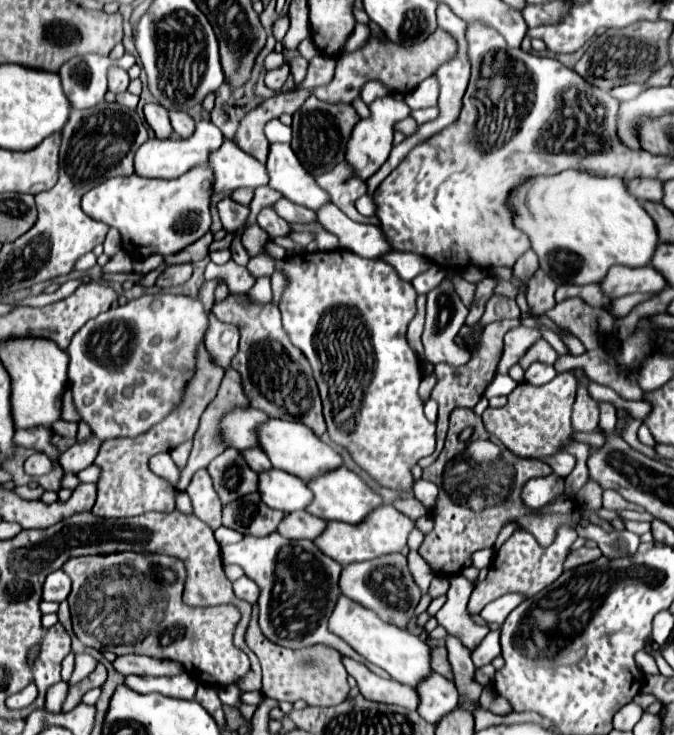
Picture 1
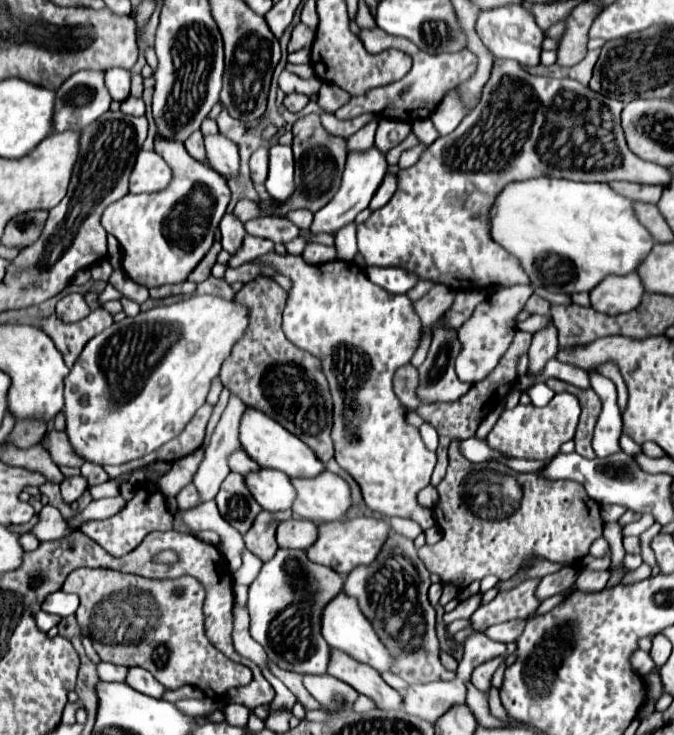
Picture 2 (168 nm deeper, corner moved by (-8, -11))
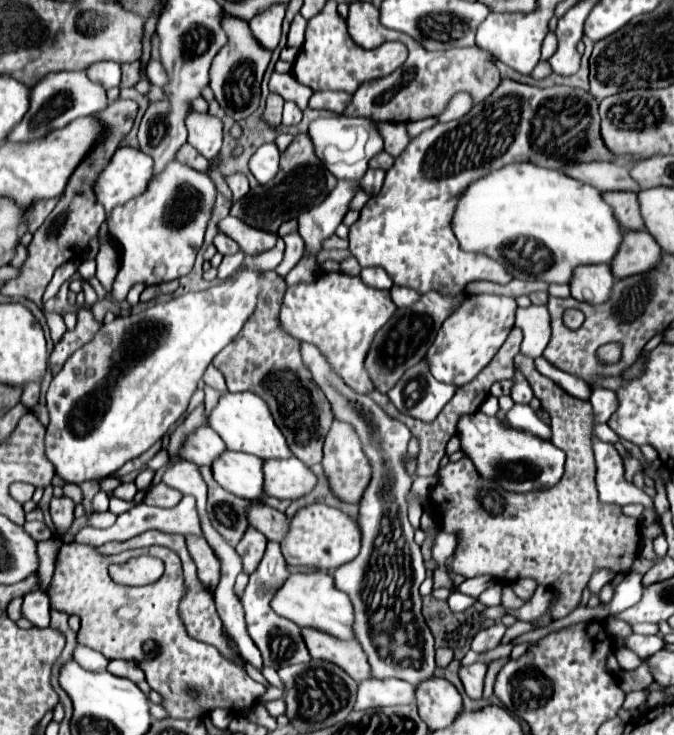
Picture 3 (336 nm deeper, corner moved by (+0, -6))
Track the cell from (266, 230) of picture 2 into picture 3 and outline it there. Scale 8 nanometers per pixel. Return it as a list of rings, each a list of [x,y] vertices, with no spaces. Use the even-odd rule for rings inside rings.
[[[228,216],[228,218],[220,220],[218,228],[224,234],[228,234],[232,240],[236,240],[238,246],[246,252],[246,256],[254,256],[258,252],[274,248],[276,240],[278,240],[278,234],[270,234],[266,230],[246,226],[242,220],[238,220],[234,216]]]

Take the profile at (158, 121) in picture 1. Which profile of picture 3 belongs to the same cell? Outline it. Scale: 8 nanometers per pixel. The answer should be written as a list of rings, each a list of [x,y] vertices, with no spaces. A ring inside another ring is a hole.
[[[172,162],[166,170],[154,176],[144,194],[116,206],[108,214],[108,232],[120,244],[120,272],[112,286],[112,296],[124,300],[134,284],[160,284],[186,276],[192,266],[196,252],[202,246],[206,224],[210,220],[216,184],[208,174],[190,170],[182,162]]]

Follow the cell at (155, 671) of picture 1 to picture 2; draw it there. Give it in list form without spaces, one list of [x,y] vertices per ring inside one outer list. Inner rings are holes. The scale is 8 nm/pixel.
[[[96,663],[96,673],[102,681],[124,681],[126,677],[126,667],[118,667],[118,665],[112,665],[112,663]]]

